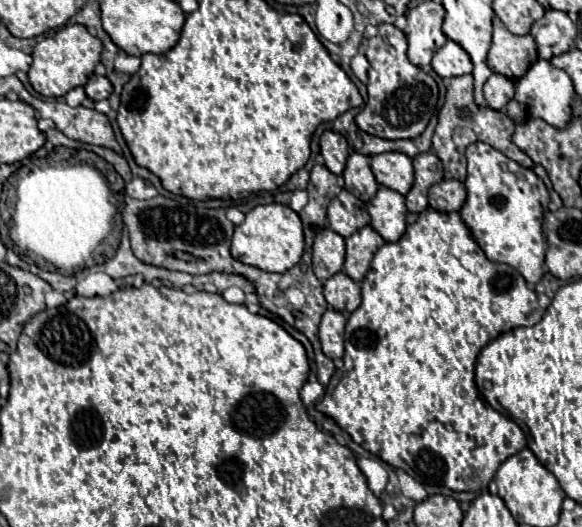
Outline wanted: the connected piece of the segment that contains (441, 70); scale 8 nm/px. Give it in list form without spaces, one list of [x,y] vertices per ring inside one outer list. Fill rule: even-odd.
[[[448,40],[432,58],[432,68],[440,78],[454,78],[472,72],[470,56],[456,42]]]

